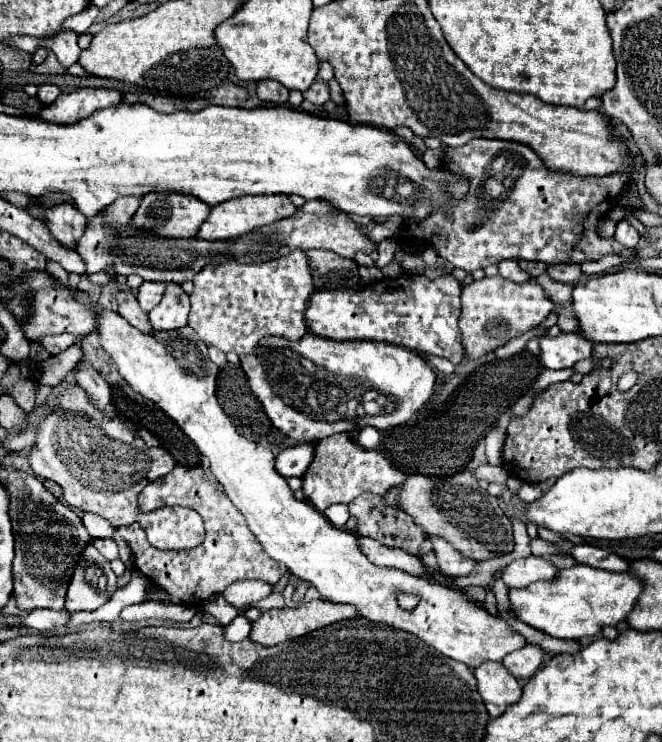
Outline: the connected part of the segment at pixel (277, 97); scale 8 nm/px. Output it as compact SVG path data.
M259 80L257 96L269 104L285 104L289 98L289 90L277 80Z

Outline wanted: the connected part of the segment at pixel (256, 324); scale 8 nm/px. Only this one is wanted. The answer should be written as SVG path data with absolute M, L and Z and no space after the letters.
M293 250L289 256L255 264L241 264L229 258L219 266L205 266L193 278L193 284L189 326L205 344L225 354L255 354L261 338L281 336L299 340L307 332L303 312L309 296L315 292L315 282L309 258L303 250Z

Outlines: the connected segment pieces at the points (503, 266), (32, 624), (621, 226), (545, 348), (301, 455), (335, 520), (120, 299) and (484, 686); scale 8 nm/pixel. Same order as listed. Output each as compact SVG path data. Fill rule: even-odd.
M503 260L499 264L499 274L503 278L507 278L507 280L513 280L513 282L527 282L527 280L531 280L531 276L525 270L519 268L517 260Z
M33 610L29 612L29 616L25 618L25 626L39 630L39 632L51 632L59 626L65 624L65 620L69 618L69 612L55 612L55 610Z
M621 220L617 224L617 230L615 230L615 236L613 236L619 244L623 244L625 248L635 248L637 242L639 242L639 232L625 220Z
M559 334L555 338L541 338L541 358L547 368L571 368L575 362L591 356L591 342L581 340L579 334Z
M303 442L279 452L275 466L281 476L291 478L291 476L305 476L311 462L313 462L313 446Z
M335 504L333 508L327 508L323 514L325 514L325 518L327 518L333 526L337 526L337 528L345 528L345 524L347 524L347 520L349 520L347 506L343 506L343 504Z
M119 290L119 292L117 292L117 304L119 304L119 314L121 314L129 324L133 324L135 328L139 328L141 332L153 332L153 328L151 328L151 324L149 324L149 318L147 318L147 314L139 308L137 298L135 298L133 292Z
M483 662L481 666L473 668L473 676L477 680L477 690L483 698L483 704L493 718L503 714L509 704L521 698L521 684L515 676L505 672L501 662Z

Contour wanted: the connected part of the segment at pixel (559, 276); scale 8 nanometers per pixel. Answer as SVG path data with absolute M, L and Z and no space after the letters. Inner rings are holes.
M553 264L553 266L547 268L547 274L557 282L577 284L581 280L581 276L583 276L583 270L577 264Z

